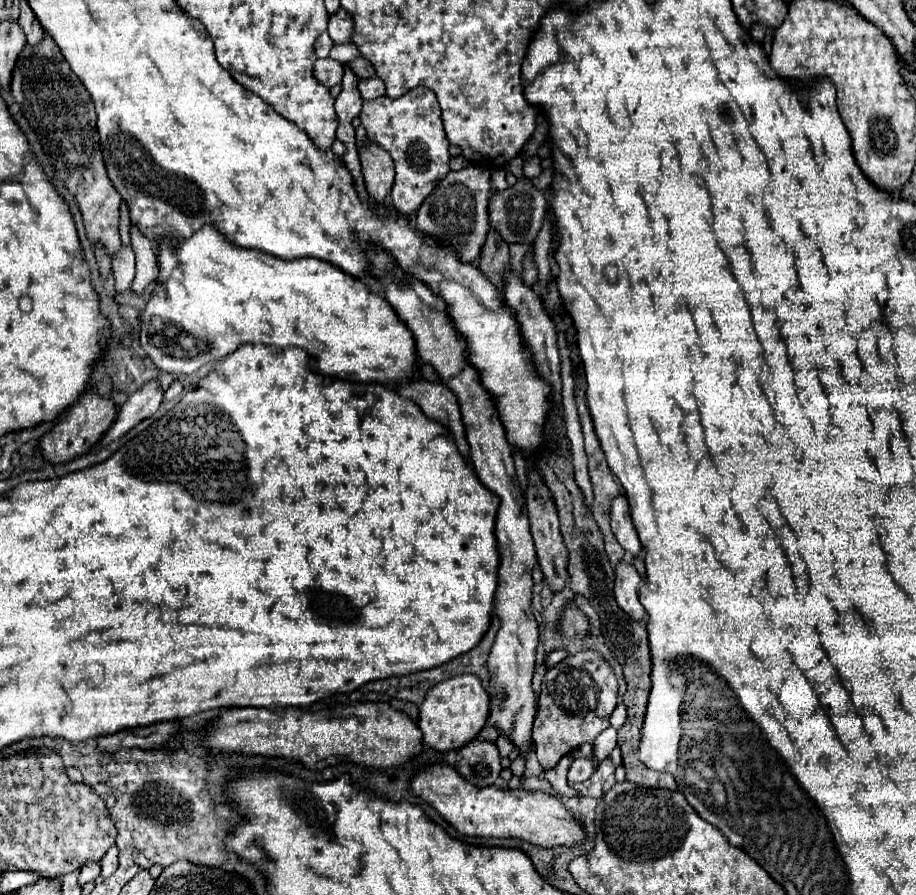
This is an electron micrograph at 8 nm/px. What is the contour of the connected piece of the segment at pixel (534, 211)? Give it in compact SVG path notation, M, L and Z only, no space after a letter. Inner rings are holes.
M518 180L516 186L492 194L488 204L488 216L490 226L500 234L506 244L532 244L546 216L546 196L544 192L536 190L528 180Z

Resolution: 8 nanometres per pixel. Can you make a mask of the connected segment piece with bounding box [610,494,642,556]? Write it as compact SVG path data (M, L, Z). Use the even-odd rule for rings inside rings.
M618 494L612 502L612 508L610 508L610 526L612 526L612 532L616 536L616 540L620 542L620 546L630 552L632 556L638 556L640 550L642 550L642 544L638 540L638 534L634 530L634 524L632 524L632 518L630 518L630 508L628 508L628 500Z

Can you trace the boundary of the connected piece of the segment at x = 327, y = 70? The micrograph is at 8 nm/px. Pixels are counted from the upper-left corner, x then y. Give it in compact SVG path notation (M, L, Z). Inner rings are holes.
M322 58L322 60L316 60L316 64L314 64L316 80L320 80L320 84L324 84L328 88L340 84L342 82L342 74L344 74L342 64L332 60L332 58Z

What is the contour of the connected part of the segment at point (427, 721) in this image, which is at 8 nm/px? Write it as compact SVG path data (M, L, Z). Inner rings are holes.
M462 674L448 678L426 692L426 698L420 706L420 722L418 728L422 730L422 744L438 750L458 750L468 740L474 740L478 732L486 726L488 720L488 694L484 692L480 678L474 674Z

